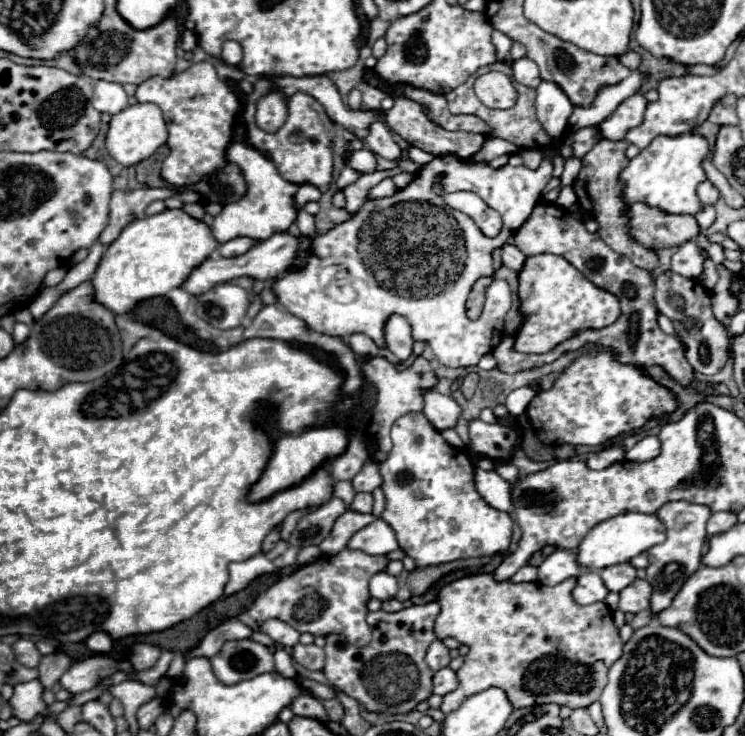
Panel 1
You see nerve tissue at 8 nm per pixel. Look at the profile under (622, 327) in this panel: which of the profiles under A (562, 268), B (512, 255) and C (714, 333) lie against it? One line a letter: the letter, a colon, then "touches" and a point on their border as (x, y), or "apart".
A: touches (586, 328)
B: touches (520, 249)
C: touches (684, 354)

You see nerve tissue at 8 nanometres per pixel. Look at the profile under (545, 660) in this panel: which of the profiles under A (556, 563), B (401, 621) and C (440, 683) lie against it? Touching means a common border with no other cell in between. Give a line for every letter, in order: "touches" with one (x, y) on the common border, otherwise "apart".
A: touches (554, 584)
B: touches (435, 619)
C: touches (457, 685)

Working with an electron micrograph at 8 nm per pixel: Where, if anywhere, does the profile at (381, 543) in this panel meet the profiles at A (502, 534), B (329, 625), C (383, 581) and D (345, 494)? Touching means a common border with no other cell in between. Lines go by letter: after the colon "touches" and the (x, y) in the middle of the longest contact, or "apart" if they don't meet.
A: touches (391, 530)
B: touches (365, 552)
C: apart
D: apart

